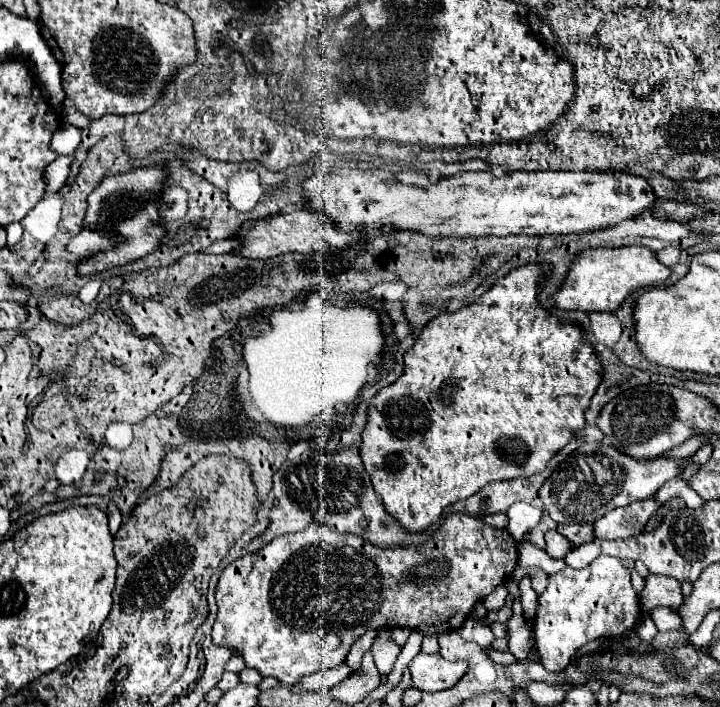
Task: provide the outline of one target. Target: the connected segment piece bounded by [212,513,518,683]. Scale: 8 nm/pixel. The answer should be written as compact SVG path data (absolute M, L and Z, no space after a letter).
M454 513L448 515L446 521L440 525L440 529L422 545L418 547L396 547L396 549L376 549L374 545L370 545L366 539L350 535L350 533L336 533L330 531L326 525L308 525L304 531L300 533L288 533L288 535L280 535L276 539L272 539L270 543L266 543L262 549L238 561L234 561L232 565L228 565L218 581L216 587L216 605L218 605L218 615L216 615L216 623L212 629L212 639L216 645L224 645L224 647L232 647L234 651L242 653L244 661L248 667L258 669L264 677L272 675L276 677L280 683L292 683L298 681L300 677L304 677L306 673L318 673L324 669L332 669L340 663L344 663L348 649L352 647L352 643L364 635L364 631L368 629L408 629L408 631L418 631L422 635L440 635L440 633L450 633L450 631L458 631L464 621L470 617L472 609L486 599L498 585L502 585L504 581L510 579L514 567L518 563L518 543L508 535L506 529L496 529L486 525L482 519L478 517L470 517L466 513Z

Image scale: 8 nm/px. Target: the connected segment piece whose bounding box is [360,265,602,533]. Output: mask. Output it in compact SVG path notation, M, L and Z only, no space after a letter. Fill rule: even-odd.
M526 265L510 271L506 277L498 279L496 285L492 285L490 291L480 295L474 303L458 309L456 313L442 313L426 323L422 333L416 337L414 345L404 355L404 373L398 381L394 381L390 387L384 387L370 403L368 409L368 425L362 433L362 447L360 457L364 463L364 469L368 469L368 475L372 479L372 485L376 489L376 495L382 499L384 509L388 515L396 517L408 533L422 533L432 523L436 523L442 515L442 511L472 493L480 491L480 487L492 483L492 481L510 481L518 477L530 477L540 471L544 471L550 463L550 459L562 451L568 441L584 427L584 409L588 407L592 395L596 393L600 381L602 381L602 365L594 351L594 347L584 339L580 327L572 321L562 321L554 315L548 315L536 301L538 293L538 279L542 277L542 269L536 265Z

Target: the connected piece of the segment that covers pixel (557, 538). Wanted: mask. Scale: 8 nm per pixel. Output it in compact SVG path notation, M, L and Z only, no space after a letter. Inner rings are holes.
M558 529L546 531L546 551L548 551L548 555L552 555L554 559L564 559L568 555L568 551L572 551L572 549L574 549L574 545Z

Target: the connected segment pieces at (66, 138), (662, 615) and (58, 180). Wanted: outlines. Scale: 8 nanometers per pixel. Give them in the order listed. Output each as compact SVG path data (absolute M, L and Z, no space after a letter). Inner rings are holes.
M64 123L54 135L52 135L52 151L56 155L74 155L78 143L80 143L80 129L74 125Z
M654 607L654 609L646 611L646 615L654 621L654 625L660 633L666 633L666 631L684 633L682 631L682 621L676 619L676 611L672 611L668 607Z
M56 157L52 161L52 165L48 165L48 169L44 169L44 183L46 183L44 197L52 195L64 187L66 177L70 173L70 163L72 163L72 157Z

